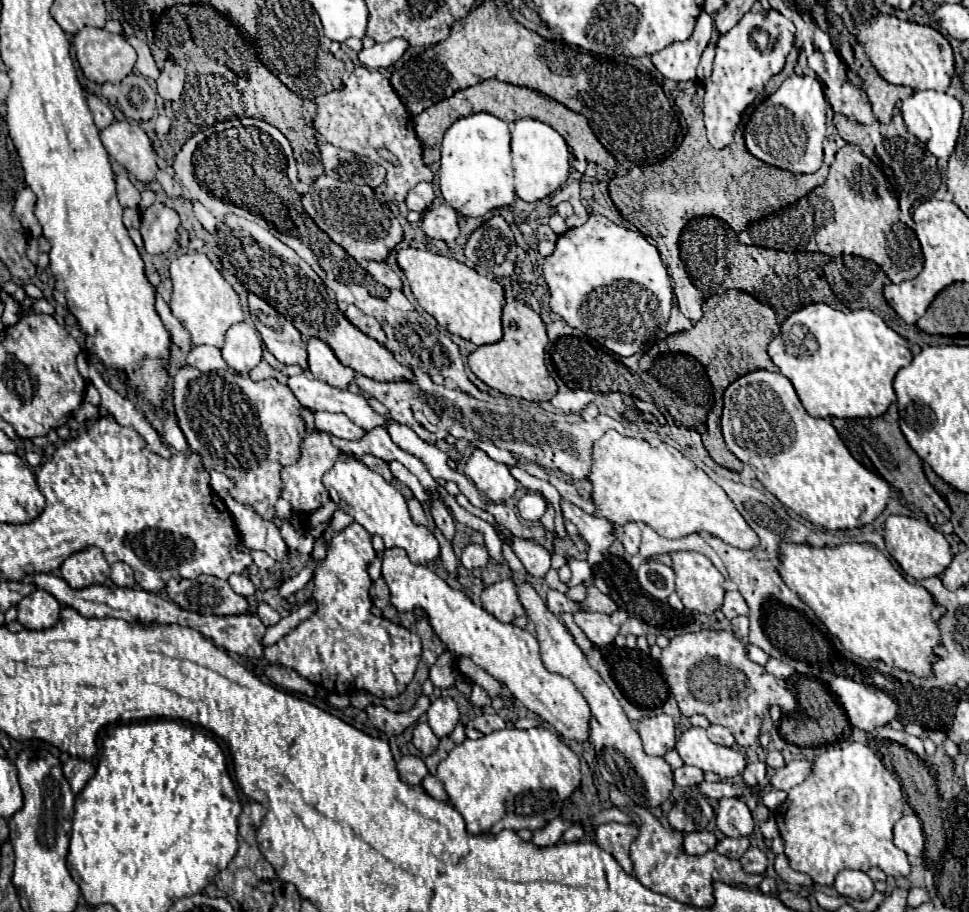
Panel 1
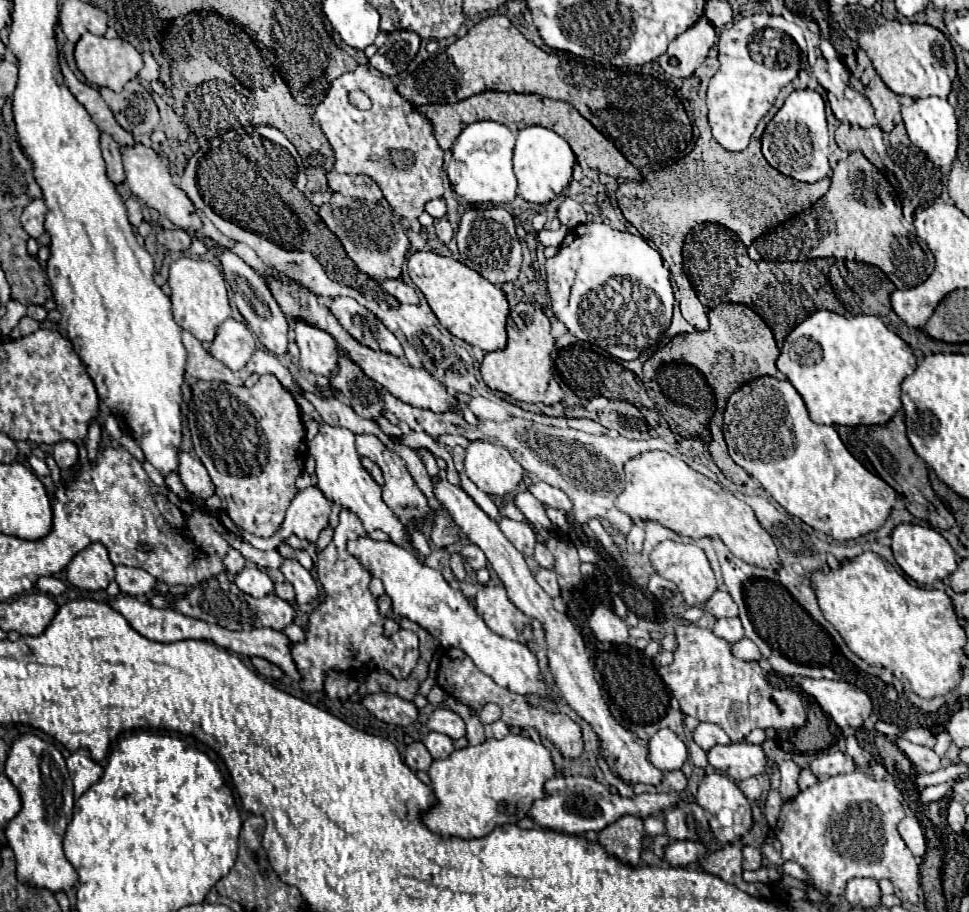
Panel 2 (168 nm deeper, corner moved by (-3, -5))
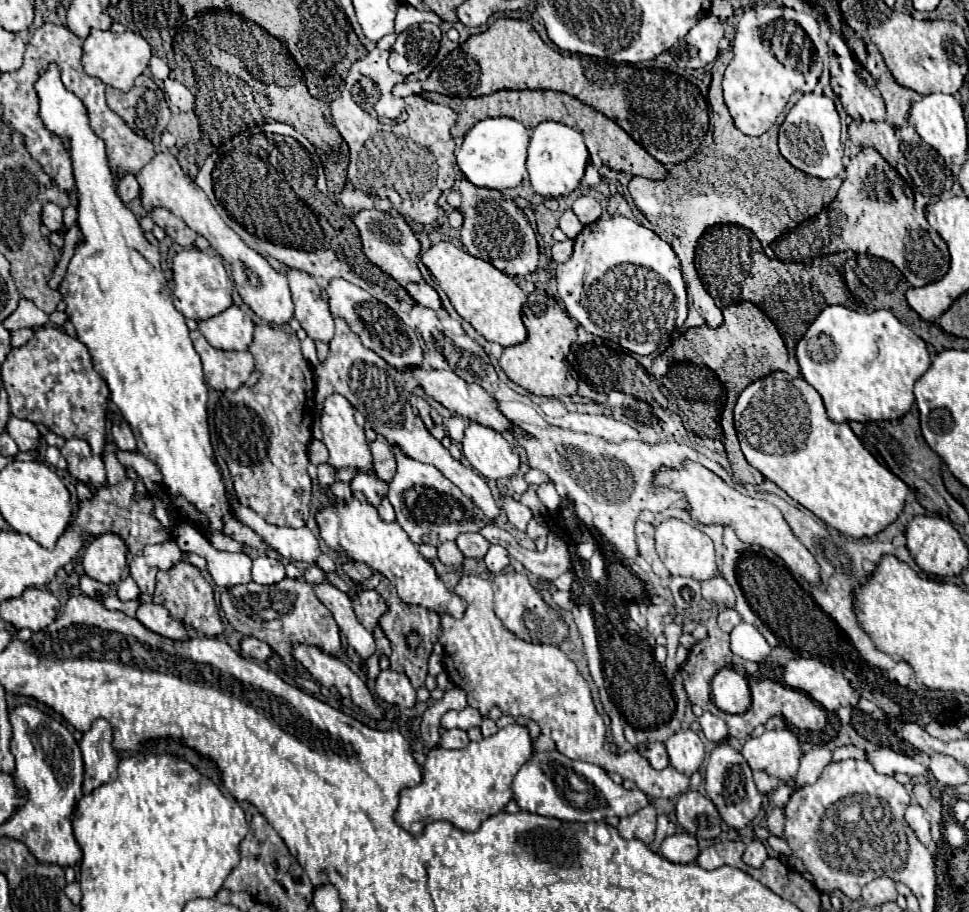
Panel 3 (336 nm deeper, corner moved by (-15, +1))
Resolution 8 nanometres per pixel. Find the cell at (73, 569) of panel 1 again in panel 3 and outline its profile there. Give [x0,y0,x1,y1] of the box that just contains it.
[83,534,127,584]

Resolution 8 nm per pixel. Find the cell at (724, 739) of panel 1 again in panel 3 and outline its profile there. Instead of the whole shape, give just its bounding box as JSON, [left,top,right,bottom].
[699,712,729,742]

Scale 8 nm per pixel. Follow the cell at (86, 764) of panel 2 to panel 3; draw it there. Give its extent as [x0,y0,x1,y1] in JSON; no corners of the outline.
[79,718,119,792]

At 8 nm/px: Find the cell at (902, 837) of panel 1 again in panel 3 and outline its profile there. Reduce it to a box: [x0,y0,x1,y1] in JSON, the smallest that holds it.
[905,806,931,846]

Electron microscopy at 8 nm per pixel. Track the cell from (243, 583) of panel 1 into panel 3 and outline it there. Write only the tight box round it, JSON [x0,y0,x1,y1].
[253,554,285,584]

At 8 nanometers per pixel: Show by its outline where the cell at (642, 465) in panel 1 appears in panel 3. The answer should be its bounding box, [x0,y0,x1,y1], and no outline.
[655,462,821,586]

